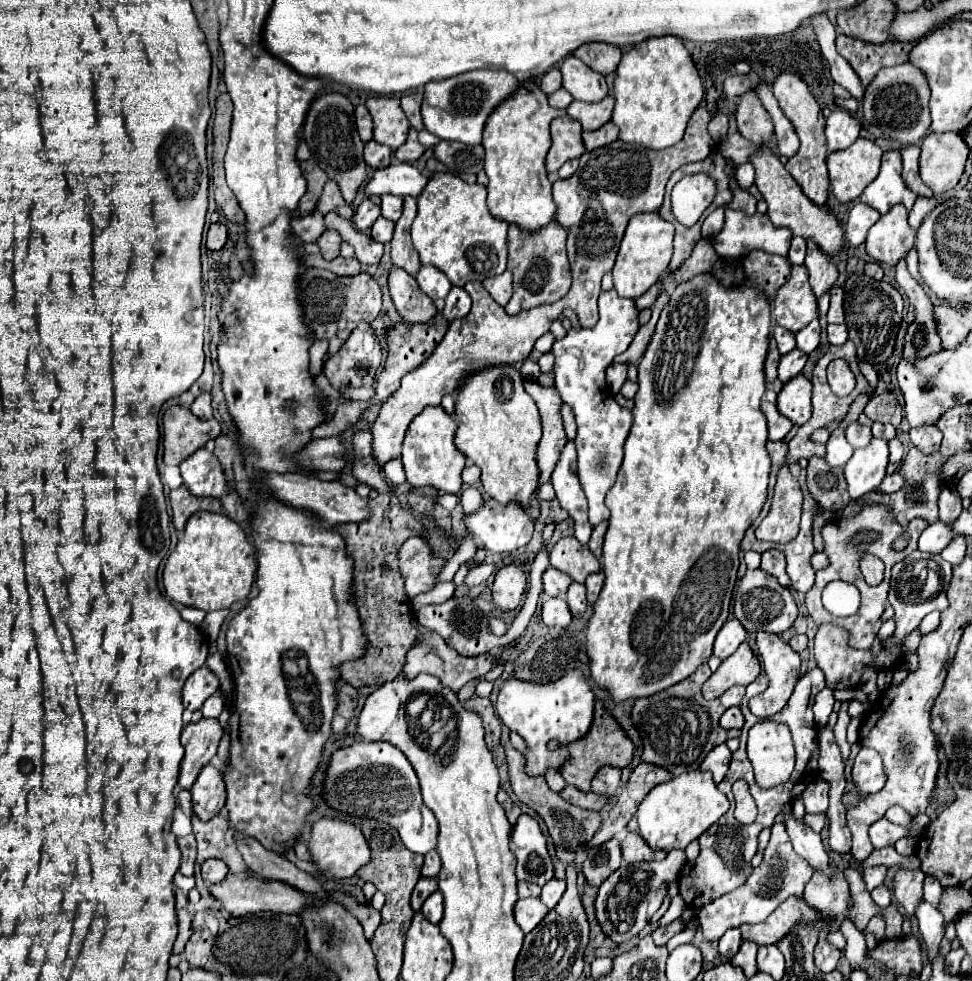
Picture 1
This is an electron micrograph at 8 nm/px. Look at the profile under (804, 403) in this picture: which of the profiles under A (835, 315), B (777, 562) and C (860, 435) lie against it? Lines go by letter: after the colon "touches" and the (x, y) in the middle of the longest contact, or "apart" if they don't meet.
A: apart
B: apart
C: apart

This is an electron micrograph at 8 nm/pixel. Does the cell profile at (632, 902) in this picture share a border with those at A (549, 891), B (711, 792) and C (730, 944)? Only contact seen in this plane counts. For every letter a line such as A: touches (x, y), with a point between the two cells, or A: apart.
A: apart
B: touches (676, 848)
C: apart

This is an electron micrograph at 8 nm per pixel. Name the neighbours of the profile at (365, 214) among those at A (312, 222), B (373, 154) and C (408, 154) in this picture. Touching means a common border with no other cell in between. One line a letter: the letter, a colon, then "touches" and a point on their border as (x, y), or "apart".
A: apart
B: apart
C: apart

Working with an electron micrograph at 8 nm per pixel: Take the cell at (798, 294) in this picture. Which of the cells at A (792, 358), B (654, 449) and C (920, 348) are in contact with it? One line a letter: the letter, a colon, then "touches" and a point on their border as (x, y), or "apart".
A: apart
B: touches (771, 314)
C: apart

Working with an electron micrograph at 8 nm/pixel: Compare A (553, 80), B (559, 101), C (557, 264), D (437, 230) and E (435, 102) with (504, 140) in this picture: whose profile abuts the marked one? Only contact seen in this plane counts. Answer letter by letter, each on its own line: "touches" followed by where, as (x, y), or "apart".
A: touches (542, 89)
B: touches (552, 106)
C: touches (530, 229)
D: touches (490, 211)
E: touches (494, 108)

